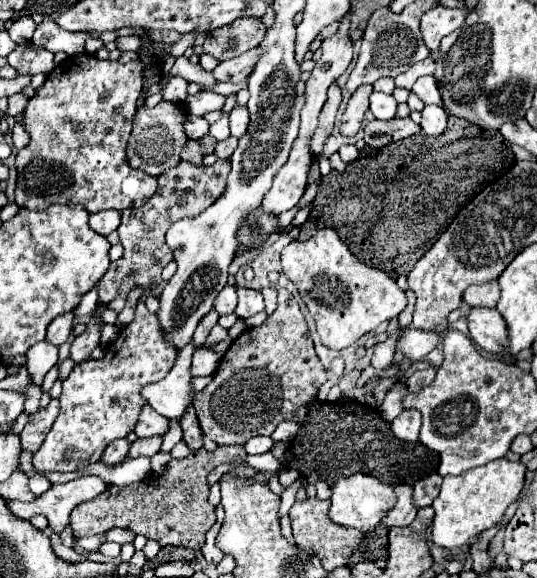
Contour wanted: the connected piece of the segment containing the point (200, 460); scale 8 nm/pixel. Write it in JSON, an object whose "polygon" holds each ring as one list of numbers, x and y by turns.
{"polygon":[[218,446,214,452,200,448,200,452,190,452,182,460,170,460,164,474,150,474,144,480,130,486,108,486,98,498,78,504,70,514,70,528,74,538,96,536,110,528,126,528,134,534,142,534,160,546,180,546,190,550,200,550,204,546,204,536,216,522,216,514,208,502,208,474,220,464,244,464,244,446]]}

